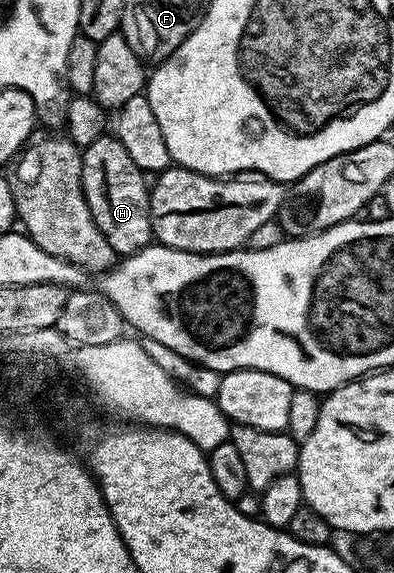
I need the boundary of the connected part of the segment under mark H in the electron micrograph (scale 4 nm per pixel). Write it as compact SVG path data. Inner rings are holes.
M105 136L82 147L81 153L81 180L85 200L97 228L101 228L101 236L109 240L109 248L113 248L116 255L126 256L152 245L149 182L146 182L148 179L144 171L139 170L137 164L133 164L129 152L125 152L125 144L121 144L117 137Z

